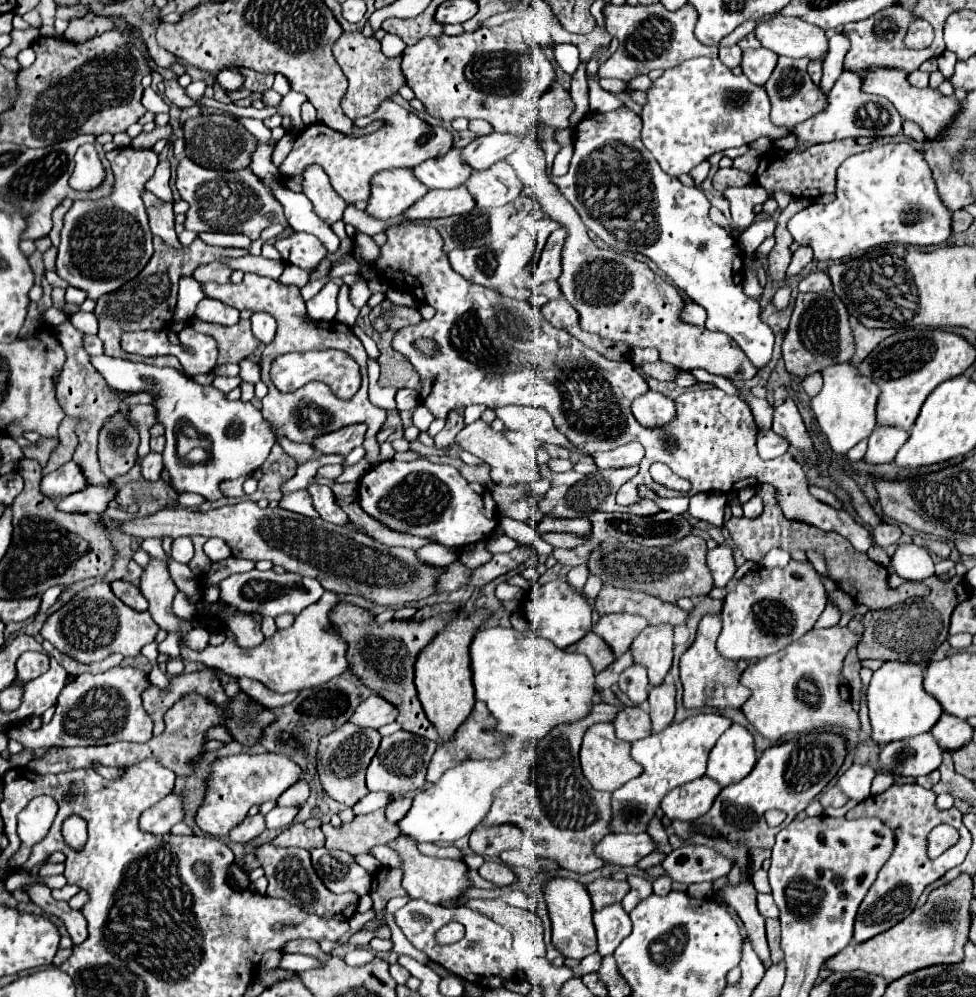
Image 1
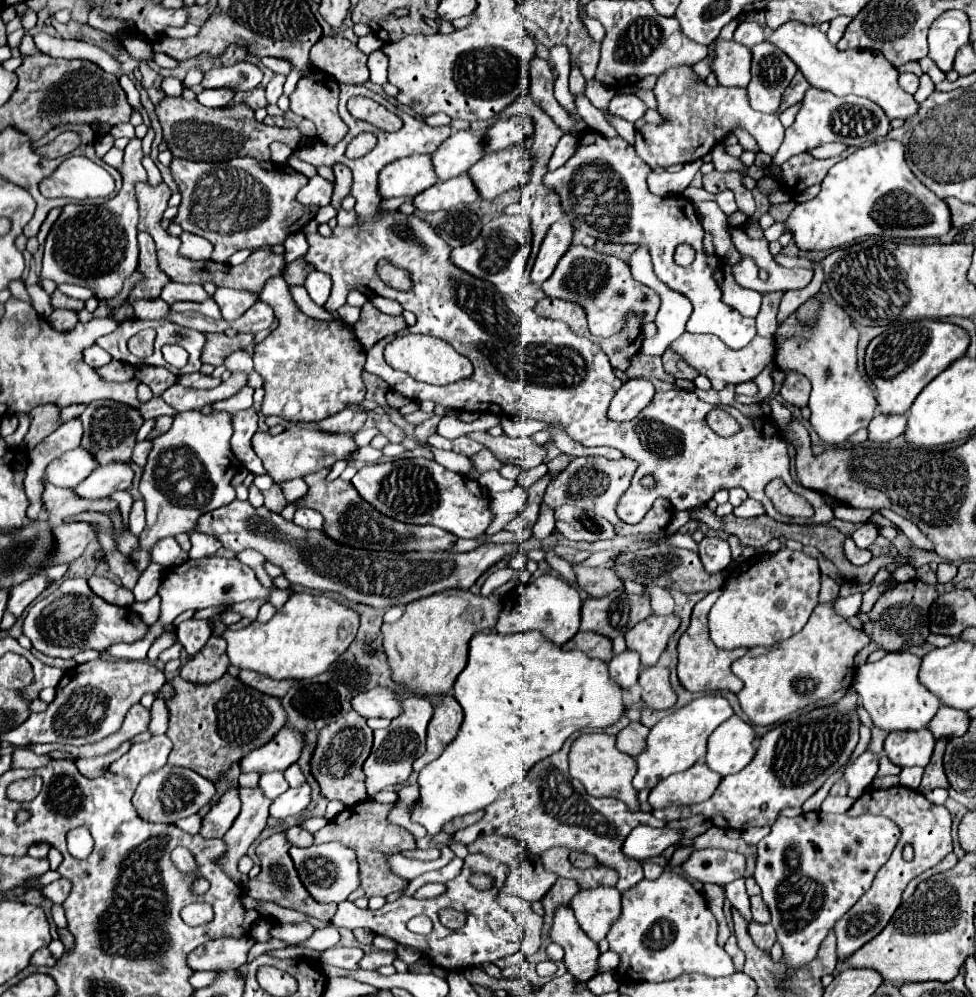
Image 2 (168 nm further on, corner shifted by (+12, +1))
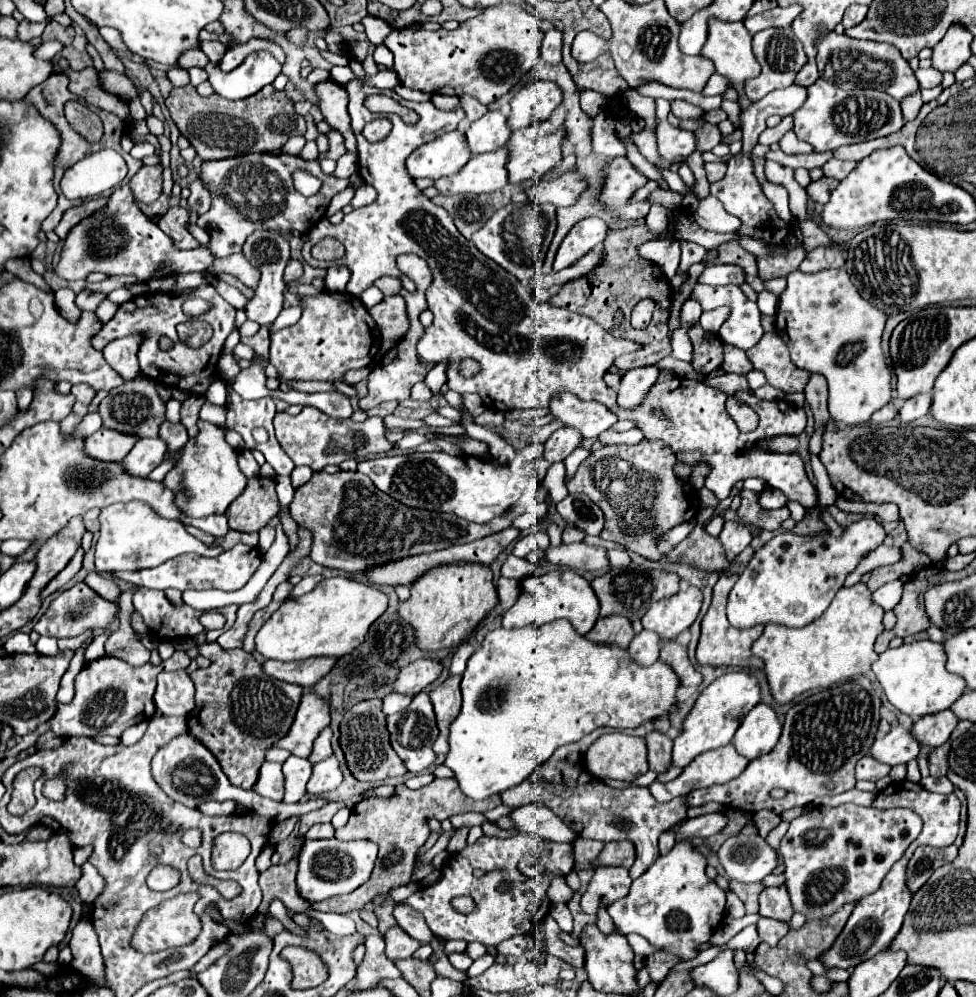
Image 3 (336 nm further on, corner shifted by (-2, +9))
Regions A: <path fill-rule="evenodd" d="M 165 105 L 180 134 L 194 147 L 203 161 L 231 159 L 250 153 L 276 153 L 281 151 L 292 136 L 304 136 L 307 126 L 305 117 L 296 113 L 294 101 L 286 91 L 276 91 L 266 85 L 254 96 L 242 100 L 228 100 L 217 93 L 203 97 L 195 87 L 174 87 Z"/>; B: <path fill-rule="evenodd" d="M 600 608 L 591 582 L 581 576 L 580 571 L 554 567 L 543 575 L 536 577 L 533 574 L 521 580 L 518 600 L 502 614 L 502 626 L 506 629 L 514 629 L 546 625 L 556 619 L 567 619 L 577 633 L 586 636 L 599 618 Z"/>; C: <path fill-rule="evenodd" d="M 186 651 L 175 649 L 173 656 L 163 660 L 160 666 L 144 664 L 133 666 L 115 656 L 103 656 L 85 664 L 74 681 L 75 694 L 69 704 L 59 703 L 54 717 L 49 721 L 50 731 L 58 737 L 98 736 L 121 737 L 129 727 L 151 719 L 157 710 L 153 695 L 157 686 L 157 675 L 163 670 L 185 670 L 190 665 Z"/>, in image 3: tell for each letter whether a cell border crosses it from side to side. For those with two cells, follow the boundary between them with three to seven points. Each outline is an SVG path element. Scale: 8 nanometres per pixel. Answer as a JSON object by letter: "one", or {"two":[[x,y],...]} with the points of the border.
{"A":"one","B":"one","C":"one"}

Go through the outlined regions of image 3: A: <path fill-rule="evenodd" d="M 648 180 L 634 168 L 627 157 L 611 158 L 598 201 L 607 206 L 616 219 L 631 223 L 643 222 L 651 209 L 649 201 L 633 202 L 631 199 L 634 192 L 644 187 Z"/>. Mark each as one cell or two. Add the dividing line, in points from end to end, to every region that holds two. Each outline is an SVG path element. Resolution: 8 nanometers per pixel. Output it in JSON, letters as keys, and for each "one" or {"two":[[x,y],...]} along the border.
{"A":"one"}

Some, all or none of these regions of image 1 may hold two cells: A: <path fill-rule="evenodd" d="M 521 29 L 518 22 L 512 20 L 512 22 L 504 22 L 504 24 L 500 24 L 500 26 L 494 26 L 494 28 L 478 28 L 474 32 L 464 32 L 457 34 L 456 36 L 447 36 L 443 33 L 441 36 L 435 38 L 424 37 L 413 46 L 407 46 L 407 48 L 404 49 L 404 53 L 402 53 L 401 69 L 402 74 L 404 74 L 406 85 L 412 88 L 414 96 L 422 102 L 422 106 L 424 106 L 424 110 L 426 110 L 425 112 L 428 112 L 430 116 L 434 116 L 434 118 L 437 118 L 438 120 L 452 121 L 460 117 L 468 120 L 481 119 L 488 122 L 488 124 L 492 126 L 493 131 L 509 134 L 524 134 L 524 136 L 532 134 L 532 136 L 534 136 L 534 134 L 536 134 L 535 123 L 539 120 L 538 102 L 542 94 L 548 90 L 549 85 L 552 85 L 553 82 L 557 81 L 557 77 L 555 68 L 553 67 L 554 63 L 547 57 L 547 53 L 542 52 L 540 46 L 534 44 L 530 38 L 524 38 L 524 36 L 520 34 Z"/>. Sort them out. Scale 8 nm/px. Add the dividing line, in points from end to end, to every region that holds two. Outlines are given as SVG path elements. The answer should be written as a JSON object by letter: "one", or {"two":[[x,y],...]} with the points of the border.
{"A":"one"}

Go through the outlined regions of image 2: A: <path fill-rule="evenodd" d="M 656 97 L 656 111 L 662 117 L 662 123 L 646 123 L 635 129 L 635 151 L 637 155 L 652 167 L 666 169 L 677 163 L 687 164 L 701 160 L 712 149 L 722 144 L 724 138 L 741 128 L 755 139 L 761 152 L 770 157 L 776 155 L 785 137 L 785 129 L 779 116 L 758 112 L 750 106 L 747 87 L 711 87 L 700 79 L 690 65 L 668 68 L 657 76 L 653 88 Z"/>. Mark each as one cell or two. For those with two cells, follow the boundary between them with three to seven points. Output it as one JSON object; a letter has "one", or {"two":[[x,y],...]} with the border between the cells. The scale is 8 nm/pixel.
{"A":"one"}

